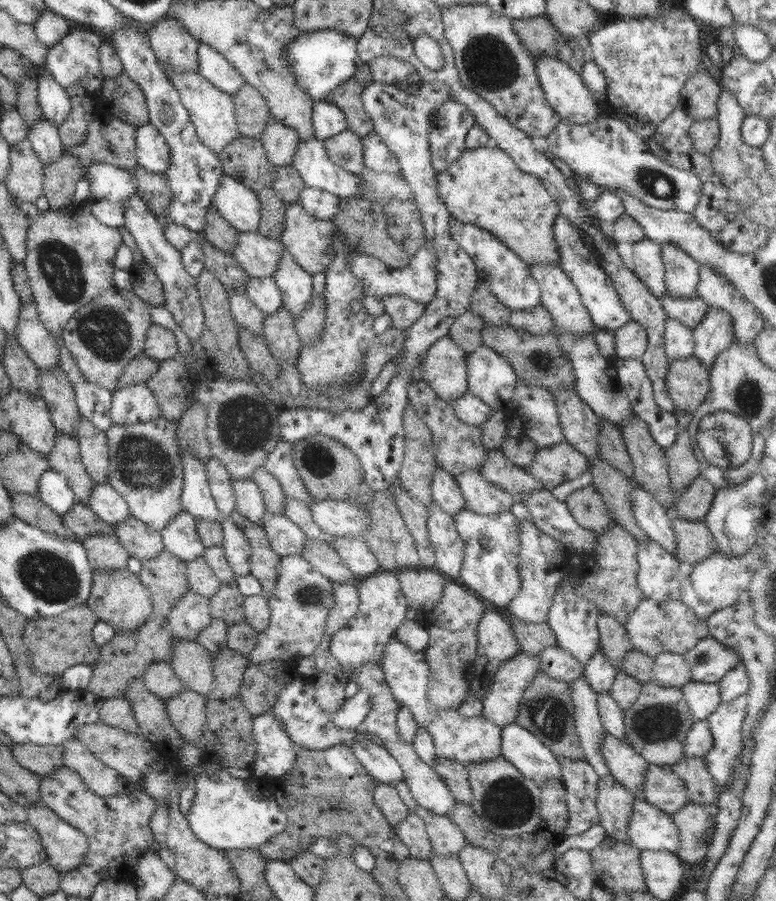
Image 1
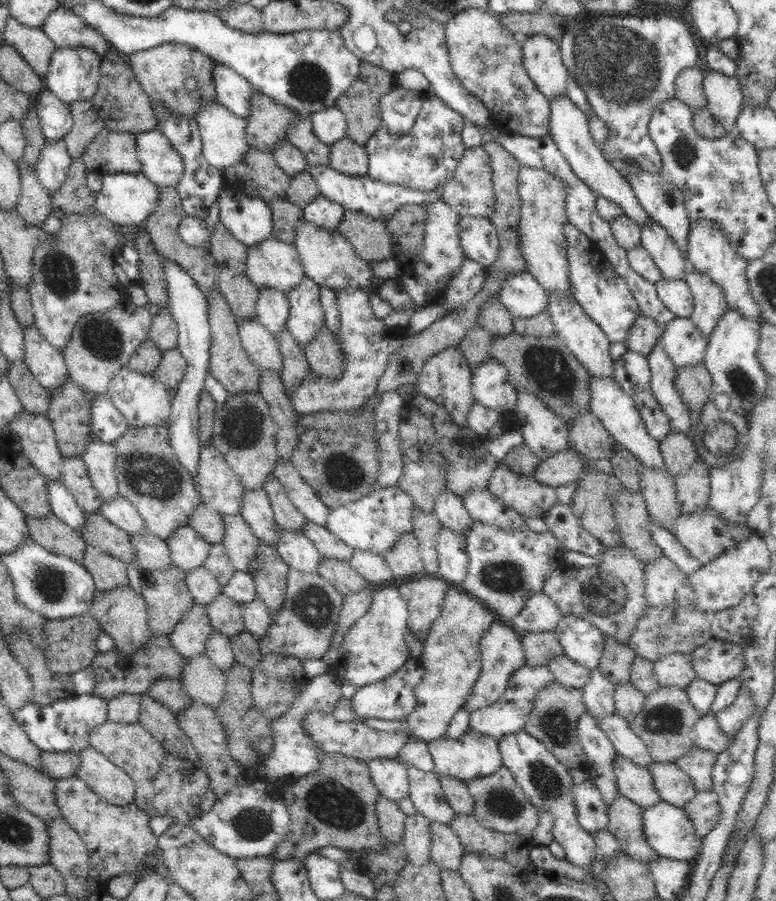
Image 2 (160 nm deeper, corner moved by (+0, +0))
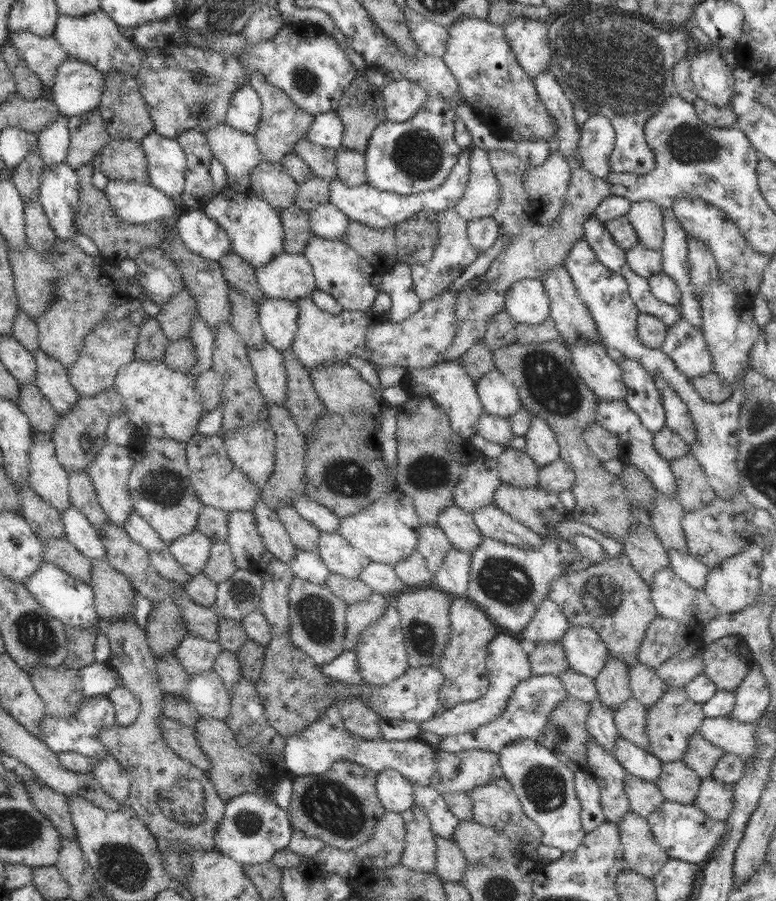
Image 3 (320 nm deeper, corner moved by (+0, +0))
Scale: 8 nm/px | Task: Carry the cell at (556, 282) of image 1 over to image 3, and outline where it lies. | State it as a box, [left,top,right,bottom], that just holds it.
[569,340,625,401]

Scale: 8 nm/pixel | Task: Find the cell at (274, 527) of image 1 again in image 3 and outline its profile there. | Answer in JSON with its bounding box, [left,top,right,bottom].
[290,548,330,585]

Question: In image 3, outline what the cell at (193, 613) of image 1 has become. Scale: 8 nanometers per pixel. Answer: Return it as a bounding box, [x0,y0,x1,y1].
[172,633,222,676]

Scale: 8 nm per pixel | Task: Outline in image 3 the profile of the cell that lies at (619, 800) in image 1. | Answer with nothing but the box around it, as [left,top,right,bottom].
[618,810,669,879]

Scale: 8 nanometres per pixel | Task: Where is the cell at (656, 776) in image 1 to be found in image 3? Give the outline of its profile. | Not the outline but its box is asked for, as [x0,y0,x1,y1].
[656,761,701,805]

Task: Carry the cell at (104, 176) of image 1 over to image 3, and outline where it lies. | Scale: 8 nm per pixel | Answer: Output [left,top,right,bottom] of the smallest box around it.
[104,179,178,224]

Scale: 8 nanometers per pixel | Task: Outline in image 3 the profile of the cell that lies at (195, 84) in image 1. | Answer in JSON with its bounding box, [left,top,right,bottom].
[204,122,263,193]

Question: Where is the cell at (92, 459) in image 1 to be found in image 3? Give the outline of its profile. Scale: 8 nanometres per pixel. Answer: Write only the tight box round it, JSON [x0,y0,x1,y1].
[86,443,133,526]

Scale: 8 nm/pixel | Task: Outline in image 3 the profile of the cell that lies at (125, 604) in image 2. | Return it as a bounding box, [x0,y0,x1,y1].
[97,612,225,850]

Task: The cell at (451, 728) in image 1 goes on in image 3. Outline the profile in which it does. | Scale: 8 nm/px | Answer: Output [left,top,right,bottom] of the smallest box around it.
[429,749,503,795]

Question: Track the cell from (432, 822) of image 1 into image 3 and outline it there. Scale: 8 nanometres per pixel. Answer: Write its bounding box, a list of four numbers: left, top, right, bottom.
[434,836,468,882]

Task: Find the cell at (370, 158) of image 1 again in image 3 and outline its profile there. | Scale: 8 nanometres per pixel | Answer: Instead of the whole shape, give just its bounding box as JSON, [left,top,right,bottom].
[365,94,462,196]

